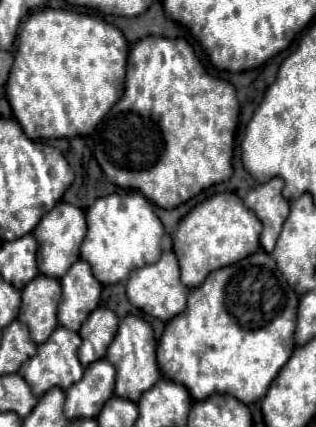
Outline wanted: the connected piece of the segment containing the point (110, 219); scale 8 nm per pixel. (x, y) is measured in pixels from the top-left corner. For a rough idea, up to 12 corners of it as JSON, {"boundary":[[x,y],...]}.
{"boundary":[[138,191],[96,199],[80,257],[102,285],[162,255]]}

